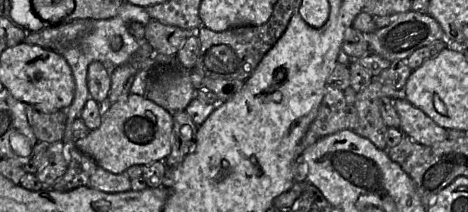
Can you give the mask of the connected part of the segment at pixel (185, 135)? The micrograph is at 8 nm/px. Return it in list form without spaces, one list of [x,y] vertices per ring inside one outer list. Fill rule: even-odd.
[[[185,111],[171,114],[173,114],[171,152],[164,163],[168,168],[175,168],[194,150],[198,126]]]

